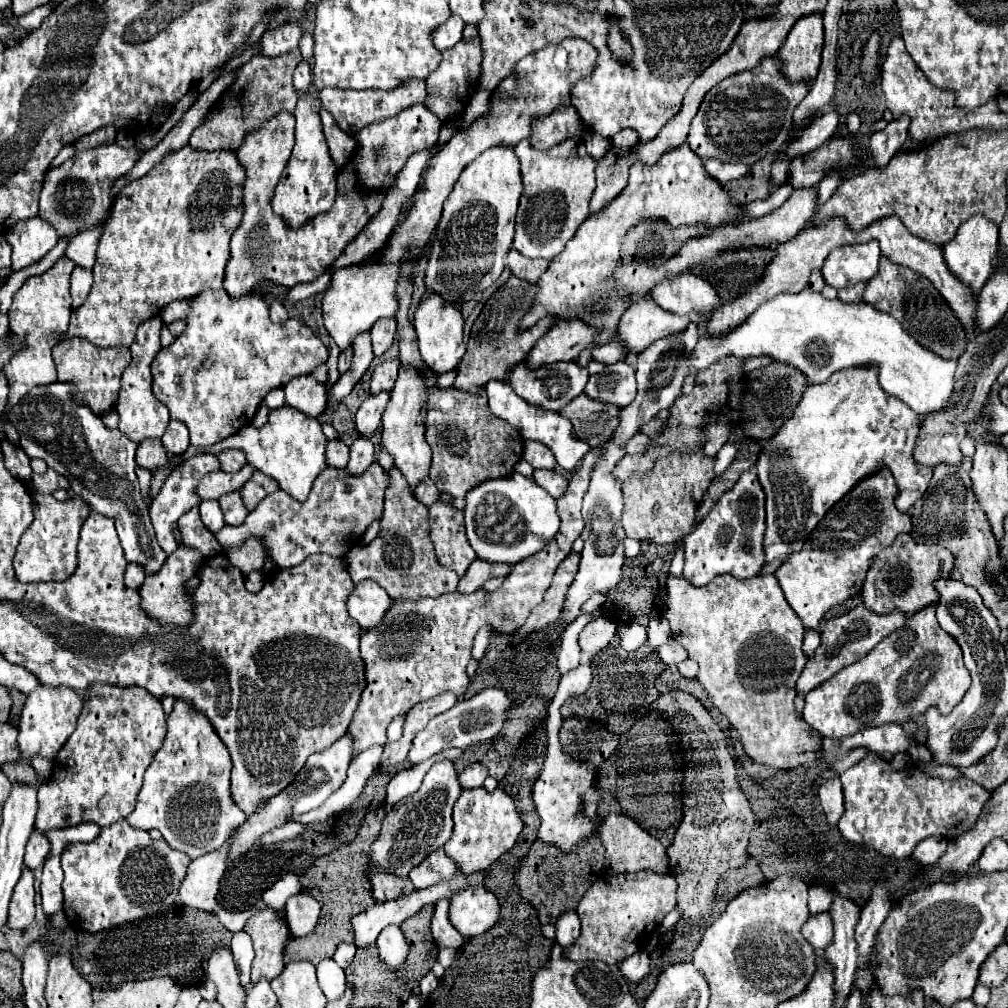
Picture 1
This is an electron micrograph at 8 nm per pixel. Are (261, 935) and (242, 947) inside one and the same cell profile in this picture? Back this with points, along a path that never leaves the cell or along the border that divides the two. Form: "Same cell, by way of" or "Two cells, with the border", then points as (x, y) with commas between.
Two cells, with the border (243, 931), (248, 933), (249, 939), (252, 939), (253, 951), (255, 951), (255, 958), (253, 959), (253, 964), (251, 965), (251, 985)

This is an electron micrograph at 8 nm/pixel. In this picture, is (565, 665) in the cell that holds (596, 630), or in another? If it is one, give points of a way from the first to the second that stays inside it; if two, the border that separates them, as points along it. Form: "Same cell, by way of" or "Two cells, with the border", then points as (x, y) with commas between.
Two cells, with the border (583, 655), (581, 653), (581, 648), (579, 645), (580, 632), (584, 629), (584, 626), (588, 624), (588, 622), (591, 622), (594, 618), (603, 615)

